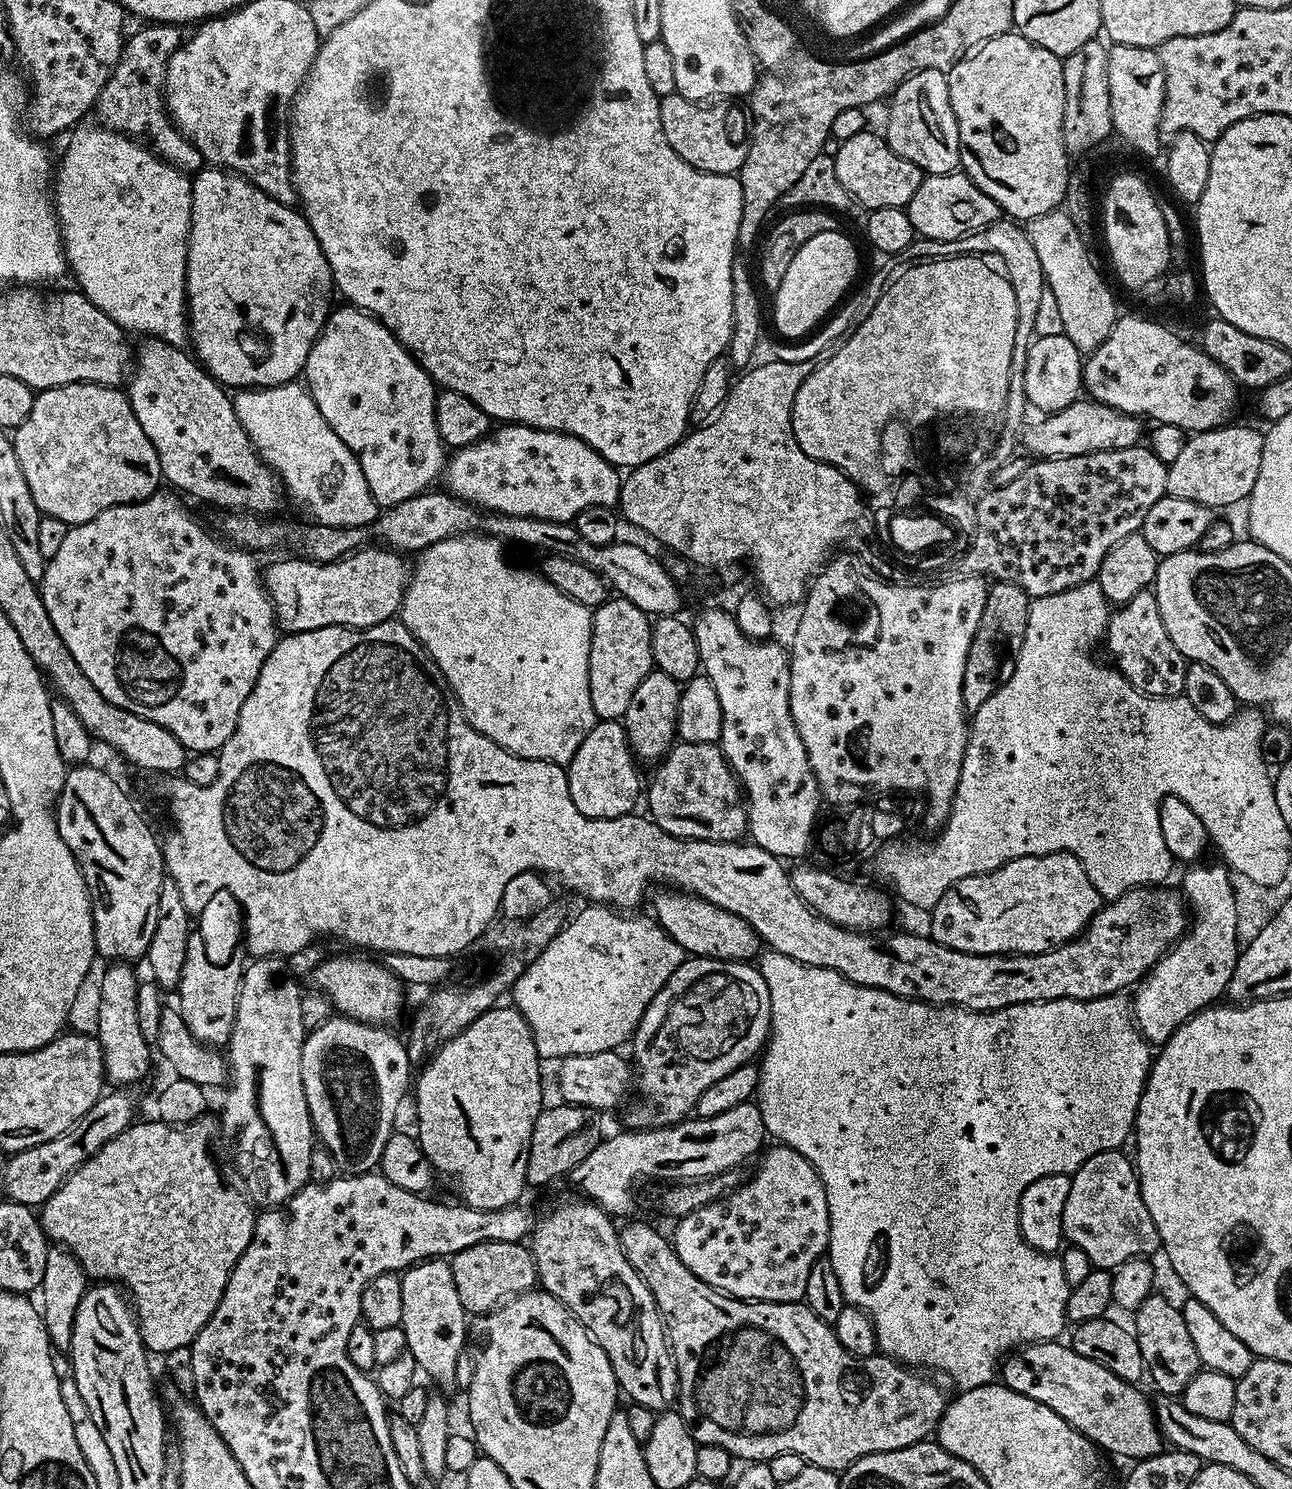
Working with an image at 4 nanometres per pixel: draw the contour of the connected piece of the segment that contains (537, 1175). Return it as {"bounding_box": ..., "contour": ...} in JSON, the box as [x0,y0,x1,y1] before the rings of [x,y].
{"bounding_box":[526,1102,602,1184],"contour":[[[556,1102],[556,1105],[545,1107],[534,1122],[534,1134],[530,1154],[526,1162],[528,1184],[548,1184],[560,1175],[571,1174],[574,1169],[594,1150],[602,1139],[597,1113],[590,1108],[577,1104]]]}

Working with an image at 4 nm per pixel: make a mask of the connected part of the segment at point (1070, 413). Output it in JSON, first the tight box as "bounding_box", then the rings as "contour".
{"bounding_box":[1020,398,1141,458],"contour":[[[1077,398],[1062,411],[1041,417],[1036,424],[1023,431],[1020,442],[1029,455],[1036,458],[1085,456],[1087,453],[1109,452],[1135,447],[1141,440],[1141,419],[1114,410],[1091,398]]]}

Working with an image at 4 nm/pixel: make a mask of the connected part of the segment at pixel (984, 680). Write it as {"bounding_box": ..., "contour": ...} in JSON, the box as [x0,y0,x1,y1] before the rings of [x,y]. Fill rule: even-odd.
{"bounding_box":[962,582,1030,713],"contour":[[[1002,582],[995,583],[987,594],[986,606],[979,618],[978,630],[967,652],[963,675],[962,698],[965,709],[976,713],[978,706],[994,694],[994,690],[1009,680],[1016,665],[1017,652],[1025,636],[1030,602],[1020,588]]]}

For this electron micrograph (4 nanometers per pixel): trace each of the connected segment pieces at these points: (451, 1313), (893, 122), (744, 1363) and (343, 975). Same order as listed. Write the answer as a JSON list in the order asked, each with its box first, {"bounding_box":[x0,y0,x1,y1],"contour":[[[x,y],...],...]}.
[{"bounding_box":[400,1258,470,1388],"contour":[[[433,1258],[430,1260],[421,1260],[418,1264],[413,1264],[411,1268],[407,1269],[400,1276],[400,1285],[402,1286],[402,1318],[400,1319],[400,1329],[406,1334],[406,1350],[410,1354],[414,1354],[416,1359],[417,1369],[421,1373],[424,1372],[428,1376],[432,1376],[432,1380],[440,1388],[452,1388],[456,1384],[456,1367],[460,1364],[460,1355],[464,1352],[464,1344],[466,1348],[466,1341],[470,1336],[470,1320],[462,1306],[462,1298],[458,1298],[458,1286],[454,1284],[454,1274],[452,1273],[451,1263],[444,1258]]]},{"bounding_box":[888,70,960,176],"contour":[[[922,70],[905,78],[890,97],[888,108],[889,146],[902,158],[914,162],[929,176],[941,176],[960,168],[958,122],[950,106],[947,75],[941,70]]]},{"bounding_box":[619,1218,946,1470],"contour":[[[632,1218],[627,1221],[625,1228],[619,1229],[620,1245],[622,1254],[634,1266],[638,1278],[646,1282],[650,1294],[654,1294],[654,1302],[660,1311],[660,1317],[664,1323],[664,1332],[668,1335],[668,1347],[672,1350],[672,1357],[676,1363],[678,1374],[678,1411],[692,1437],[696,1439],[697,1445],[709,1444],[726,1450],[737,1461],[743,1462],[767,1462],[774,1459],[778,1454],[798,1454],[805,1462],[814,1467],[824,1467],[833,1470],[843,1470],[851,1466],[855,1460],[861,1460],[864,1456],[889,1452],[890,1450],[902,1450],[906,1446],[916,1444],[919,1440],[927,1440],[936,1431],[936,1424],[942,1418],[946,1395],[932,1380],[919,1376],[919,1371],[913,1370],[909,1365],[893,1360],[891,1356],[877,1354],[874,1356],[855,1356],[850,1354],[840,1343],[832,1332],[832,1326],[814,1314],[806,1303],[795,1304],[771,1304],[765,1300],[739,1300],[719,1292],[712,1288],[702,1278],[690,1274],[682,1258],[674,1250],[671,1239],[664,1236],[652,1224],[644,1220]]]},{"bounding_box":[312,956,405,1025],"contour":[[[332,956],[312,972],[317,989],[331,1002],[341,1016],[360,1020],[364,1024],[395,1025],[404,1008],[405,985],[379,959],[363,960],[360,956]]]}]

